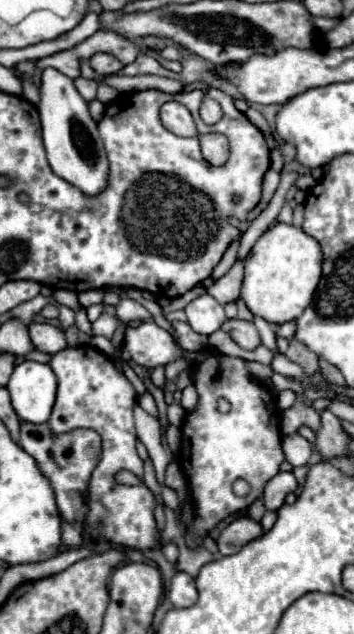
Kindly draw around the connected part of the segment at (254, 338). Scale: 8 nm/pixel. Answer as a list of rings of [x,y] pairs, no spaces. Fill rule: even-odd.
[[[228,319],[222,329],[242,347],[248,351],[254,351],[260,345],[260,335],[254,327],[254,323],[250,321],[242,321],[242,319]]]

